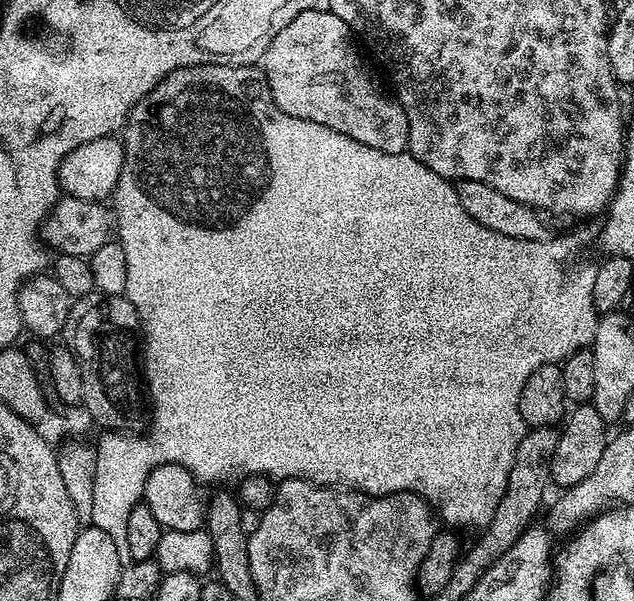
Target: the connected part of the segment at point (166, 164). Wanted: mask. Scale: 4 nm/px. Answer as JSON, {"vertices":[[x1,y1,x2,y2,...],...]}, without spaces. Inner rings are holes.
{"vertices":[[200,64,194,68,180,68,163,78,156,88,134,106,125,121,123,129,123,143,125,161,122,164,122,172,119,174,118,184,112,195,111,212,115,217,115,236,123,246,123,254,127,254,127,286,125,295,135,306,135,310,141,319,143,333,143,379,147,385,147,396,151,401,151,419,144,434,126,434,123,432,102,431,101,441,95,444,96,458,94,476,94,498,90,521,95,527,105,530,117,545,124,545,127,538,127,514,136,504,142,503,144,484,147,482,149,472,155,470,160,464,178,464,198,481,206,480,213,486,225,486,228,480,240,482,246,476,263,475,274,481,283,480,310,480,313,484,324,484,327,488,340,488,354,492,366,492,368,496,390,496,396,492,413,492,417,496,429,501,435,509,442,525,450,529,477,528,484,530,491,522,499,502,509,485,509,471,515,462,515,450,519,442,524,438,527,425,523,414,519,410,519,398,523,394,523,386,535,370,544,364,560,364,571,354,588,349,595,338,595,330,599,313,593,301,595,290,596,267,591,263,580,264,577,255,581,252,585,240,594,239,595,232,585,228,581,236,573,232,570,236,557,236,546,240,524,240,523,238,507,237,497,234,495,230,489,230,481,226,479,222,471,218,463,208,459,200,456,187,450,181,445,180,435,170,423,166,413,157,409,151,399,154,387,154,383,150,375,150,371,146,363,146,363,142,355,142,355,138,347,138,347,134,339,134,339,130,331,130,327,126,319,126,319,122,307,122,303,118,291,118,291,114,283,114,269,99,269,87,265,85,265,73,260,67,232,68,229,64]]}

